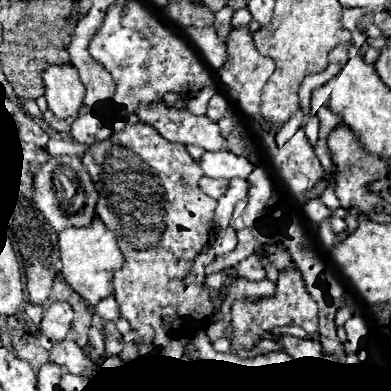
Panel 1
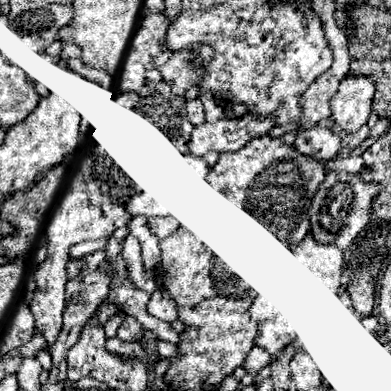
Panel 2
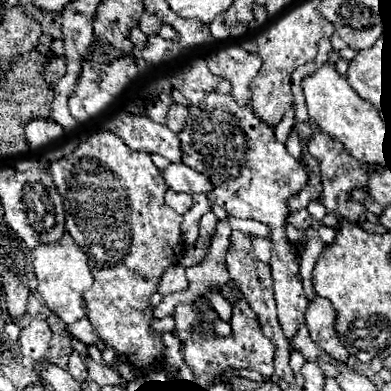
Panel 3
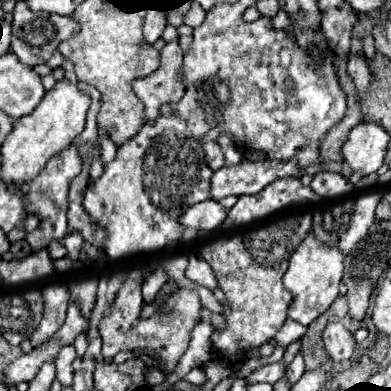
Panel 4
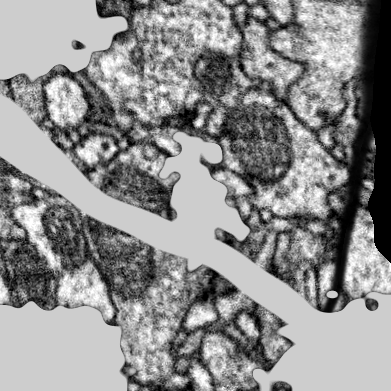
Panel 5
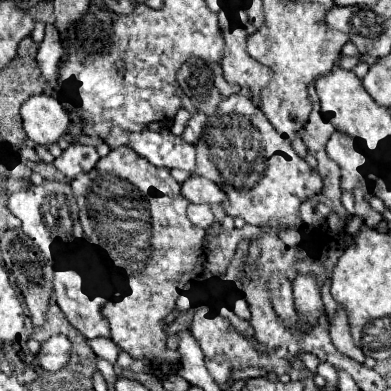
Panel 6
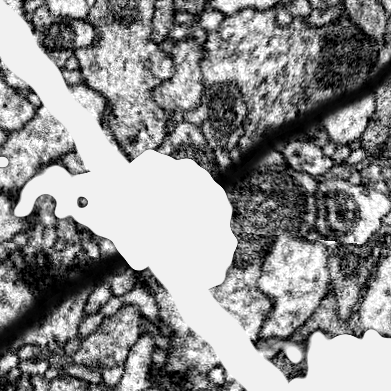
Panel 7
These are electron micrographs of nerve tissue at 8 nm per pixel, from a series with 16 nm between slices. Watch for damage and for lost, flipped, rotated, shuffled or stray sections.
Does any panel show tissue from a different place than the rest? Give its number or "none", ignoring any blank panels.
none

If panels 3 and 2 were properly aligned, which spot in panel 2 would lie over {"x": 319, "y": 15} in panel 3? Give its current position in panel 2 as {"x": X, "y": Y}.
{"x": 75, "y": 20}

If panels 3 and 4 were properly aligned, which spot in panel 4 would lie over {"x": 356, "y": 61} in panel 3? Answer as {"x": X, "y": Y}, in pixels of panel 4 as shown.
{"x": 35, "y": 77}

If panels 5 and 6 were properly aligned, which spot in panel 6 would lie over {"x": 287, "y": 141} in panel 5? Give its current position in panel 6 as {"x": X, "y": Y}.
{"x": 262, "y": 148}

